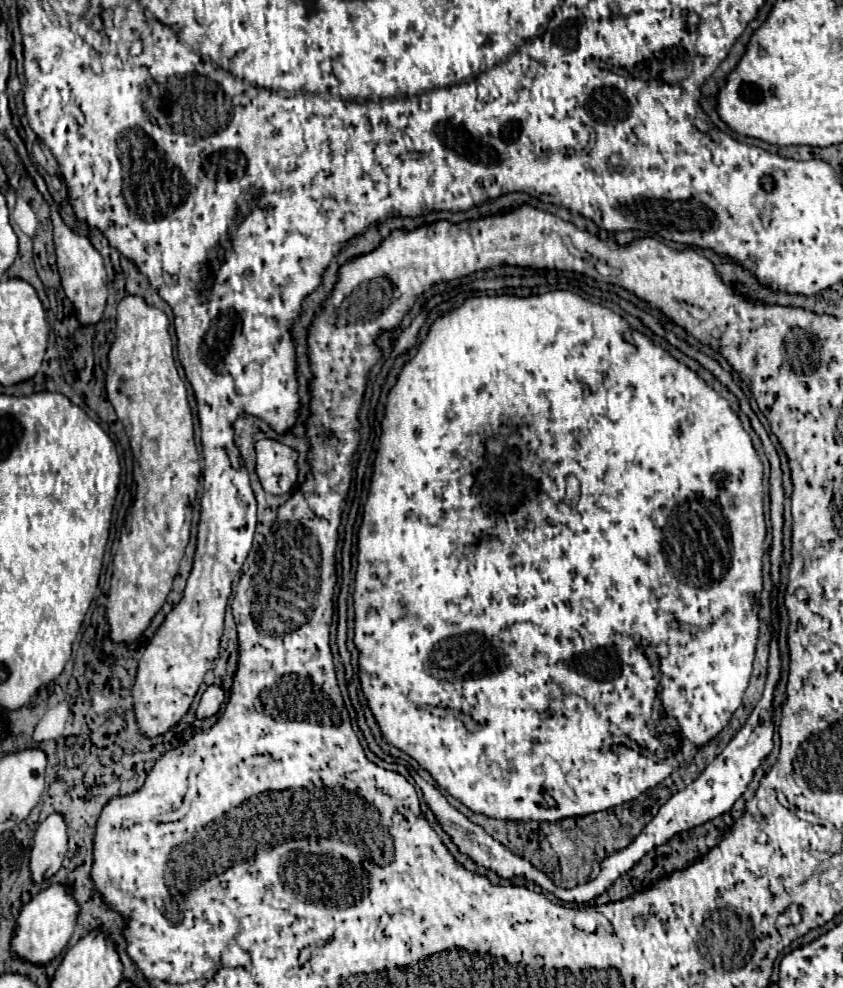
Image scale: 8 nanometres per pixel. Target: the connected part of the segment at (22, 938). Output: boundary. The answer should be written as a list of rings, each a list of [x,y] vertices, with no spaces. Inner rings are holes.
[[[49,884],[45,890],[41,890],[37,896],[27,902],[17,918],[17,926],[11,940],[11,950],[25,960],[47,964],[51,958],[59,956],[61,950],[67,946],[75,924],[77,924],[79,904],[73,898],[73,888],[67,888],[65,884]]]

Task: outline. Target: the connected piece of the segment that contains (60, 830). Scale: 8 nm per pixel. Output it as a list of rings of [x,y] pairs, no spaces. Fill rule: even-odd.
[[[59,812],[43,820],[35,832],[35,846],[31,850],[31,872],[35,882],[51,878],[67,854],[67,822]]]

